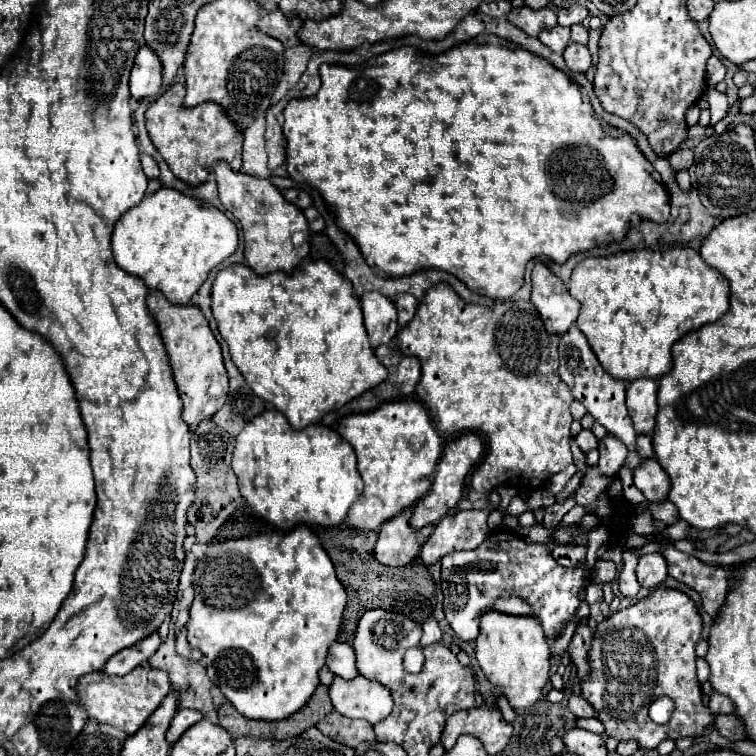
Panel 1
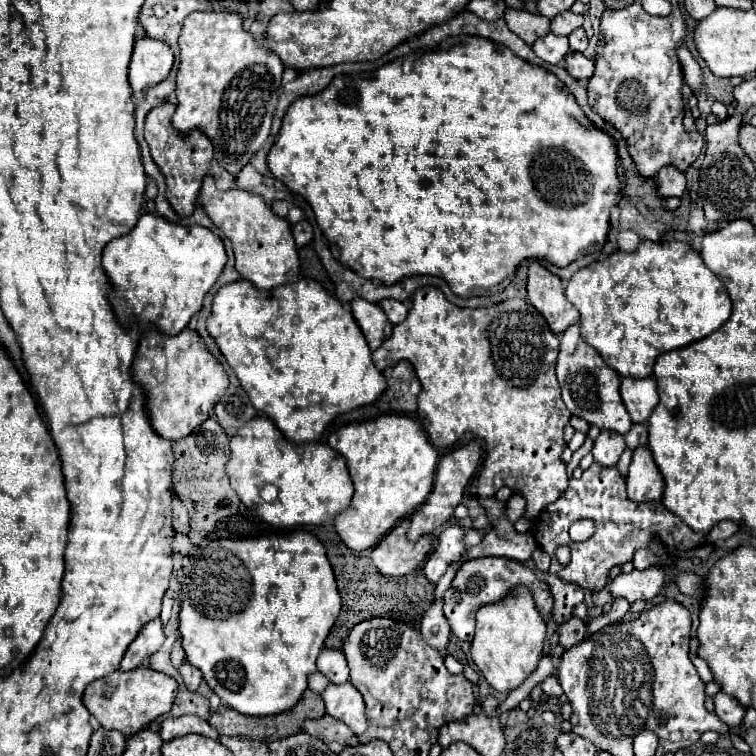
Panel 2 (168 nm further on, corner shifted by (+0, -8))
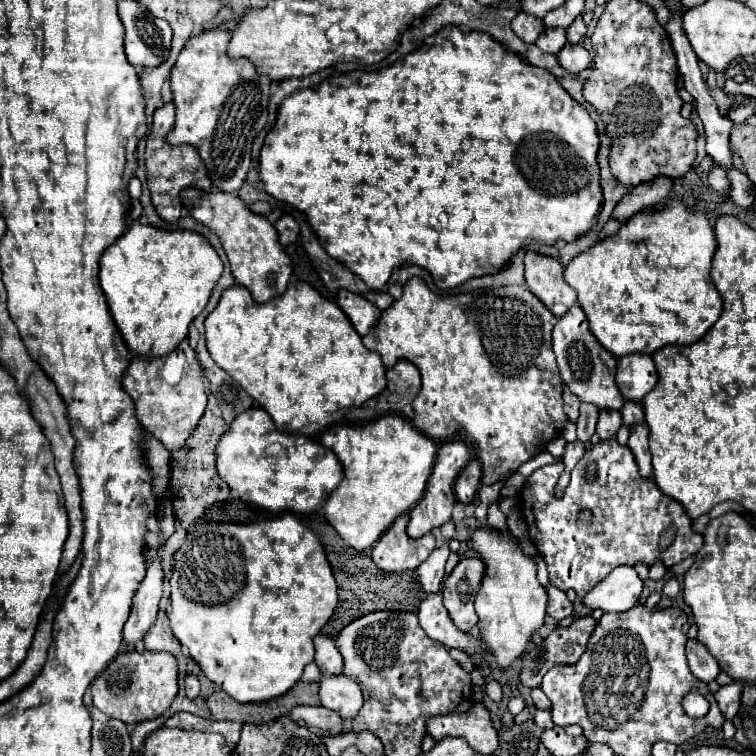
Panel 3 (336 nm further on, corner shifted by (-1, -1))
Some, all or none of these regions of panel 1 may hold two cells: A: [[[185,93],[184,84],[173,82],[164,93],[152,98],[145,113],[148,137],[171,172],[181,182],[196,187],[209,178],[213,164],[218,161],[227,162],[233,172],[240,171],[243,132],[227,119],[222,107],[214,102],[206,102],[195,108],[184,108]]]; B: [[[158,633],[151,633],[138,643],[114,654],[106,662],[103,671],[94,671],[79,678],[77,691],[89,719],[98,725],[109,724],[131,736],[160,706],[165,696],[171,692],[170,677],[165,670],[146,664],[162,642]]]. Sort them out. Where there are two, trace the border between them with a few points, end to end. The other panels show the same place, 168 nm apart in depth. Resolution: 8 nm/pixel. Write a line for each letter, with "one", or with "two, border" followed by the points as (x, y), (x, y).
A: one
B: two, border (145, 664), (137, 665), (121, 675), (111, 675), (102, 672)

